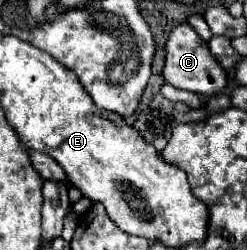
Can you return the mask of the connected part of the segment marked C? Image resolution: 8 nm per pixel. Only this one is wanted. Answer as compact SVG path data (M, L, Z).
M182 23L172 29L166 41L166 55L164 55L164 67L162 67L162 79L164 83L176 85L176 89L200 93L200 95L216 95L226 85L226 73L212 57L208 43L198 37L198 33L188 25Z

